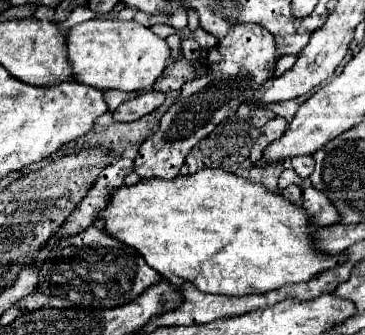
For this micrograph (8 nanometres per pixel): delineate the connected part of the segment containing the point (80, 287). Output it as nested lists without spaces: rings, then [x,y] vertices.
[[[90,225],[90,229],[84,229],[74,237],[60,239],[58,245],[50,249],[48,259],[40,267],[36,291],[48,297],[50,307],[114,309],[132,303],[148,287],[160,281],[162,275],[150,269],[136,249],[108,237],[96,225]]]

